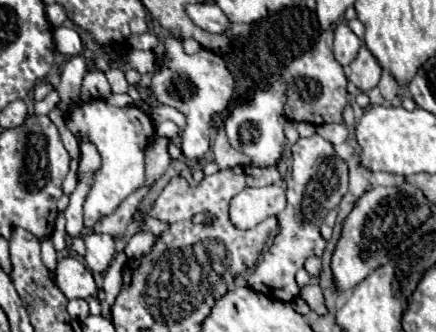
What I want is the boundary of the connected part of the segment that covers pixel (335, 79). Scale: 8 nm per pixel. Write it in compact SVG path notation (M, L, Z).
M334 24L326 32L322 32L322 40L318 40L310 52L292 60L282 72L288 84L288 102L286 102L288 118L312 124L342 122L342 110L348 104L348 92L346 92L348 80L344 76L342 66L336 62L332 54L332 36L334 36Z

